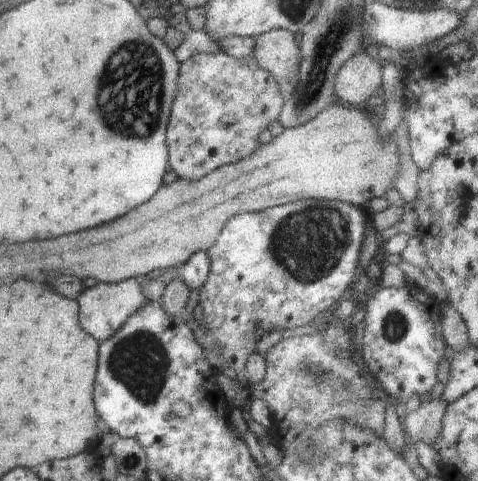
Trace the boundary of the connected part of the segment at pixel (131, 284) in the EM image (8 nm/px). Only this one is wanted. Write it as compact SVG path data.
M138 277L116 284L98 283L91 288L84 289L76 302L79 306L78 320L80 320L80 326L98 343L106 342L108 338L112 338L118 330L122 330L124 322L132 314L136 314L138 310L142 310L142 306L148 304L146 296L142 294L142 284L140 284Z

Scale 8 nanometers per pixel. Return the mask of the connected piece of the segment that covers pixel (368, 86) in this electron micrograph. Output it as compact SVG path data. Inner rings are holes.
M354 54L342 64L336 80L336 101L343 104L365 105L370 96L375 96L382 84L381 60L376 57Z

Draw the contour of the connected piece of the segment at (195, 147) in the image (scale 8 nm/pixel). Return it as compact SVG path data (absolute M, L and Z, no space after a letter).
M222 51L197 53L179 67L179 91L166 130L168 162L178 178L198 182L220 166L254 154L260 146L260 133L279 120L285 97L272 74L258 66L253 54L237 59Z

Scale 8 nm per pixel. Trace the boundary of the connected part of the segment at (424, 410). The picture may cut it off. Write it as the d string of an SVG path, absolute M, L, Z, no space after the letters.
M444 397L422 402L418 410L406 415L403 430L406 438L433 446L440 436L448 403Z

